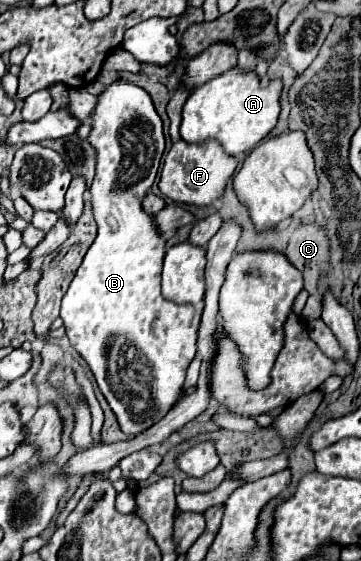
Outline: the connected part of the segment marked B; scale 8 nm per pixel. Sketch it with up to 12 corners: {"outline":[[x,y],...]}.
{"outline":[[99,96],[97,240],[61,302],[125,434],[181,396],[201,314],[161,294],[151,96]]}

